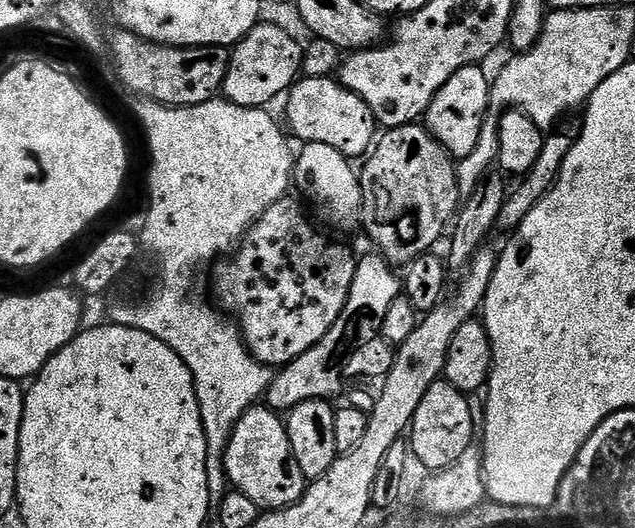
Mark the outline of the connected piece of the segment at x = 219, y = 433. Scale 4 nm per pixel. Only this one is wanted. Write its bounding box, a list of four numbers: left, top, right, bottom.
[107,97,295,497]

